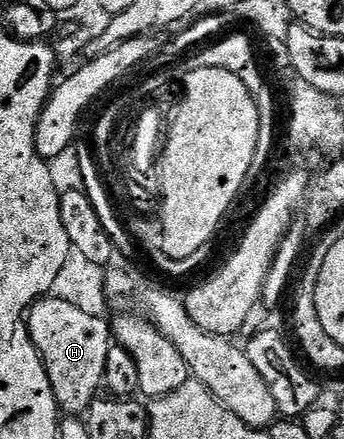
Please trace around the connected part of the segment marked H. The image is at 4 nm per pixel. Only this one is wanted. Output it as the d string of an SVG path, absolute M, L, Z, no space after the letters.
M46 296L29 307L27 325L51 380L60 413L65 416L84 415L98 397L97 389L100 391L103 386L107 352L111 345L110 323L104 317L86 314L67 300Z

